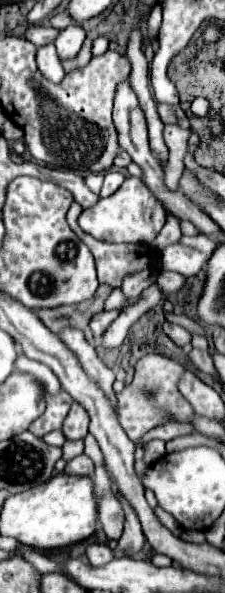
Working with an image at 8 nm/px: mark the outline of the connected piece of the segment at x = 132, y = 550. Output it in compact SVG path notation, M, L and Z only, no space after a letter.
M110 476L110 482L112 482L112 492L114 492L114 496L120 500L122 510L124 510L124 516L126 516L126 520L124 520L124 532L122 532L122 538L118 540L118 546L114 548L114 556L116 556L116 558L132 556L132 554L136 554L136 552L142 550L146 538L144 538L144 534L142 534L142 526L140 526L140 522L138 522L138 516L136 516L134 508L132 508L132 506L126 502L126 498L120 494L118 484L114 482L112 476Z

